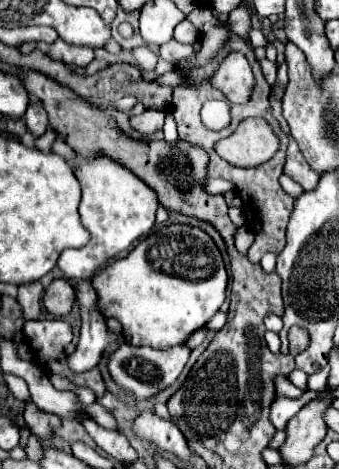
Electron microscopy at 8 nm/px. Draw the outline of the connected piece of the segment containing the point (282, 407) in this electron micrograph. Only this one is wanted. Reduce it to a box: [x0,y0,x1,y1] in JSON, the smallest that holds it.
[269,390,321,429]

